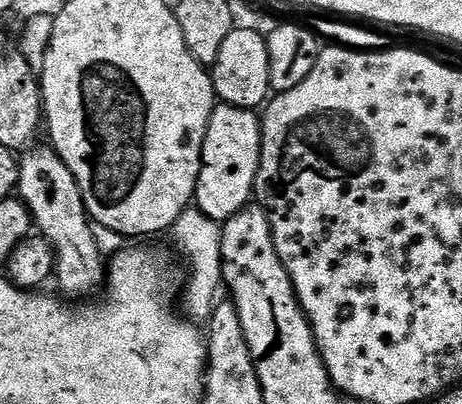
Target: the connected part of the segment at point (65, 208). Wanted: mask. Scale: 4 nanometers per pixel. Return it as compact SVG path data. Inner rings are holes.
M48 145L40 146L33 146L23 156L25 159L19 160L18 198L28 206L35 230L56 254L54 283L60 286L59 294L68 301L88 301L99 296L96 294L99 291L101 294L105 286L106 256L98 249L98 241L94 241L90 216L74 173L70 173L55 149Z

